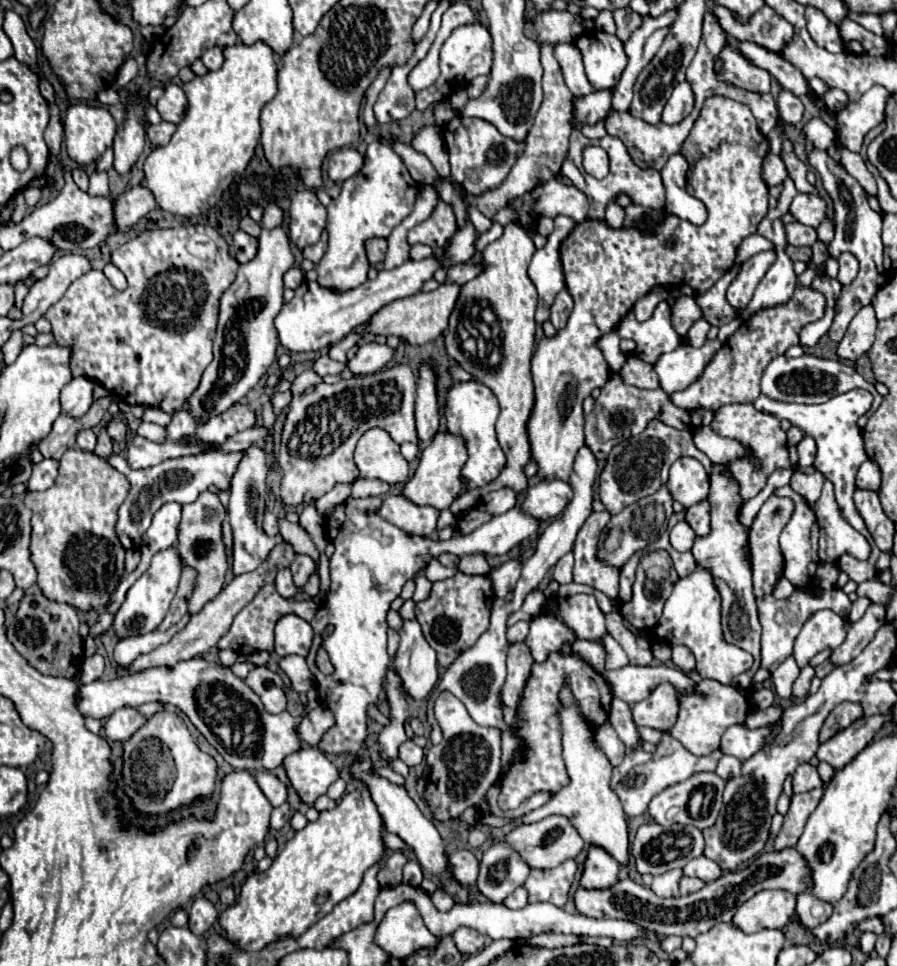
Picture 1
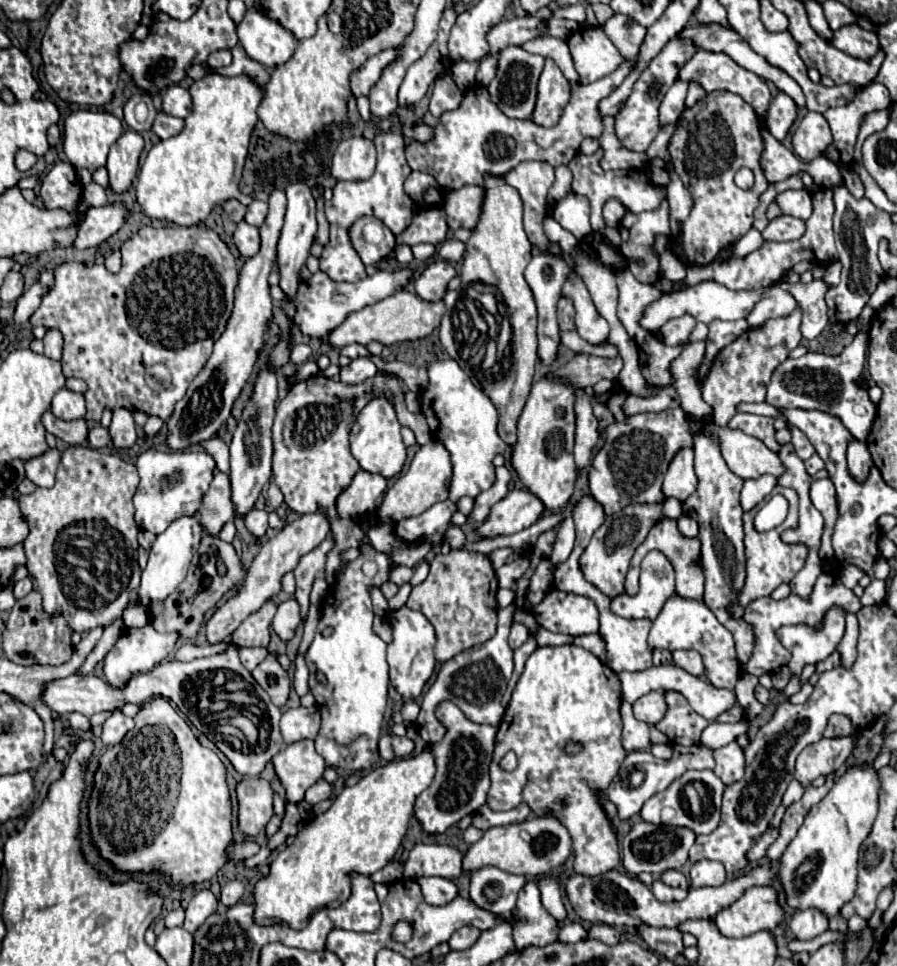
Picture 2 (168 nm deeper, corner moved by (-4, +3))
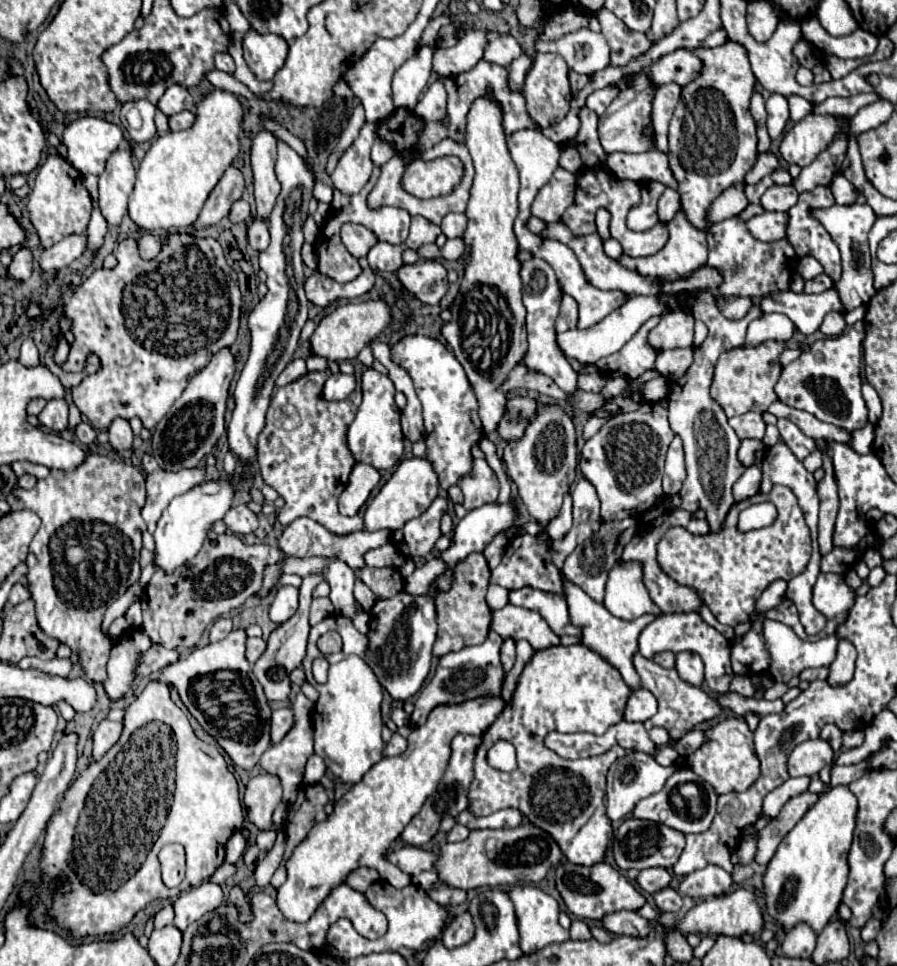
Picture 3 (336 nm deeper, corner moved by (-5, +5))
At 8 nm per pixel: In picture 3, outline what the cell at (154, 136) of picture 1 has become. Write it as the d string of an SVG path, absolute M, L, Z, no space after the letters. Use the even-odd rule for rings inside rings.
M181 111L173 117L169 117L169 127L171 131L181 131L181 129L189 129L195 123L195 113L193 111Z

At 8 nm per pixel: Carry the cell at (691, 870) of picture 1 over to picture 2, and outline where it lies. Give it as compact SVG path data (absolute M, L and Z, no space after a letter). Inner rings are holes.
M702 859L696 861L690 867L690 883L692 887L704 887L704 885L722 885L726 881L726 871L720 861Z

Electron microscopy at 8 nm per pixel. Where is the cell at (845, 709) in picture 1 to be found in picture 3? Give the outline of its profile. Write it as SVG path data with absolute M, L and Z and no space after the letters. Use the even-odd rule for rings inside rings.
M829 723L829 725L825 725L825 727L821 729L821 739L827 741L835 753L841 751L841 735L843 735L843 733L841 733L839 727L833 725L833 723Z

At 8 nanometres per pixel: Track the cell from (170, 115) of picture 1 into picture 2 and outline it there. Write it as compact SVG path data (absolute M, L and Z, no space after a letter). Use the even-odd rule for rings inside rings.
M170 85L166 89L166 93L162 95L162 111L172 115L172 117L186 117L192 111L192 99L188 89L180 87L180 85Z

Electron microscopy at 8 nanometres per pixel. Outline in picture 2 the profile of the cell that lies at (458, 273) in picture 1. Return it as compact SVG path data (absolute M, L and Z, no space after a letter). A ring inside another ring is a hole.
M436 261L436 263L430 263L426 267L424 273L420 273L412 285L416 289L416 293L426 299L426 301L440 301L446 293L446 287L448 287L448 281L454 279L458 273L456 269L446 263L446 261Z

